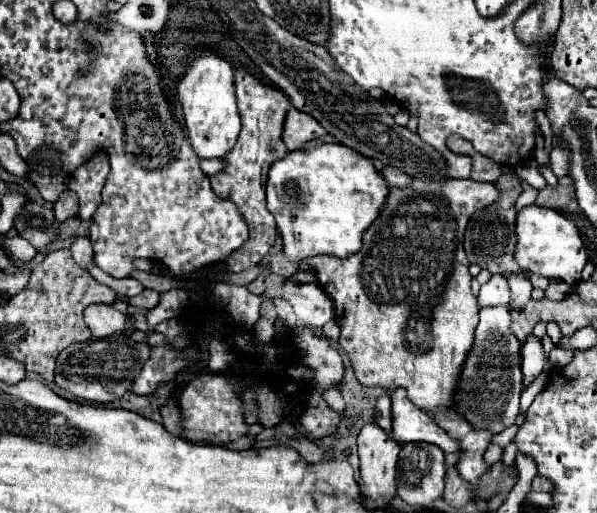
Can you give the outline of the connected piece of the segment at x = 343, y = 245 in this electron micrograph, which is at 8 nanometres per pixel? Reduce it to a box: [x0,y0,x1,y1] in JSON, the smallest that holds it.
[267,144,389,262]

